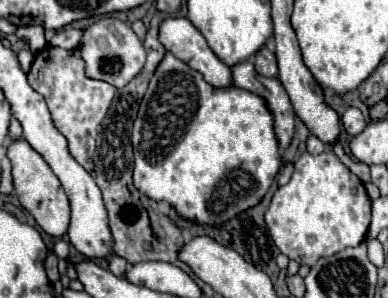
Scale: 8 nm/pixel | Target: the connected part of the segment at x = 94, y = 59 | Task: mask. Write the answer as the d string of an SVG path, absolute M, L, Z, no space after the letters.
M103 18L97 24L91 24L89 28L85 28L79 50L87 64L87 68L85 68L87 76L105 80L117 88L123 88L131 78L135 78L145 64L143 42L137 38L137 34L131 30L129 24L115 20L115 18Z

